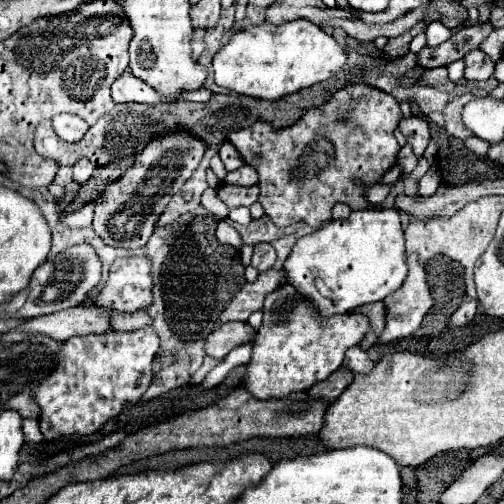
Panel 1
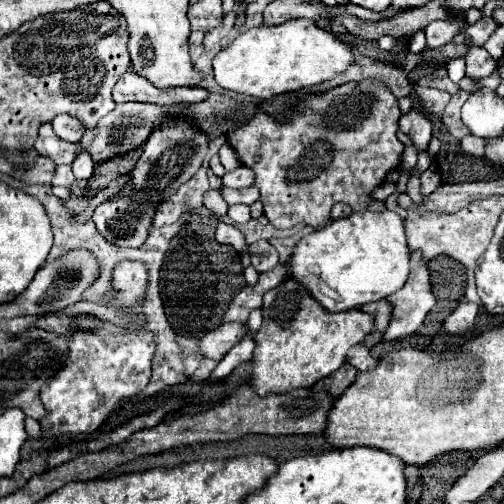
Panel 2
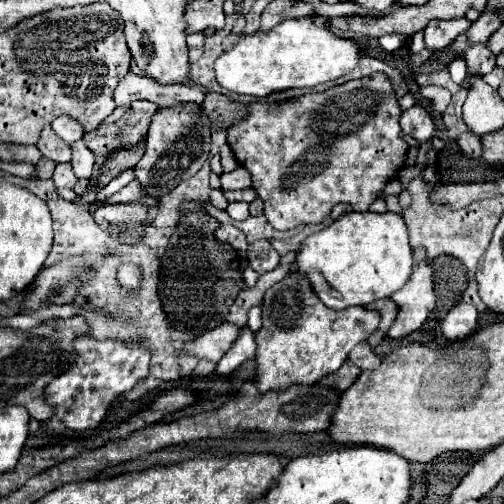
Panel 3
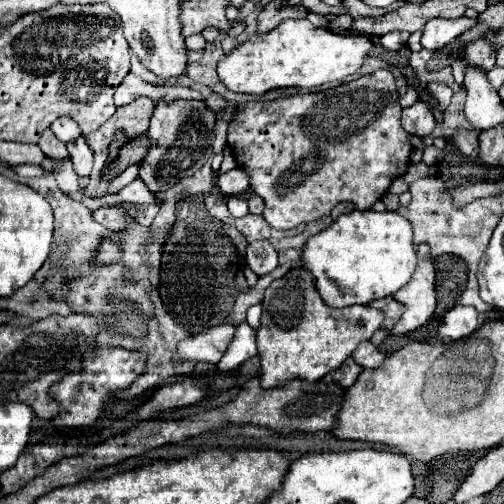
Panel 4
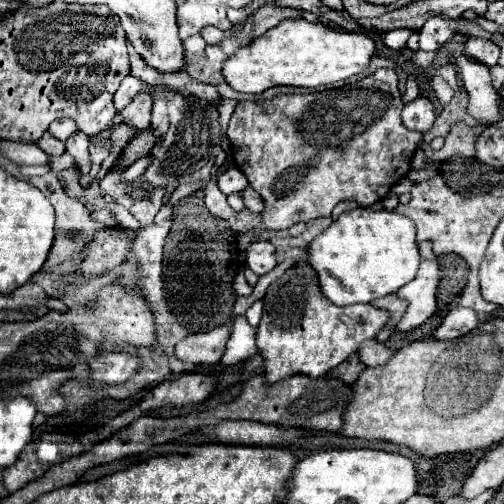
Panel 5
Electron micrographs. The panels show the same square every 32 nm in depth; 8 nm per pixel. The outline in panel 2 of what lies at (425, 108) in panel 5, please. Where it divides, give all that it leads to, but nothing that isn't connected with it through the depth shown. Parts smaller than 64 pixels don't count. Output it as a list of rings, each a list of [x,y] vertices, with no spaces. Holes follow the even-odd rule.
[[[410,110],[400,118],[400,130],[412,140],[416,146],[416,152],[422,152],[428,148],[428,142],[432,138],[432,124],[420,110]]]

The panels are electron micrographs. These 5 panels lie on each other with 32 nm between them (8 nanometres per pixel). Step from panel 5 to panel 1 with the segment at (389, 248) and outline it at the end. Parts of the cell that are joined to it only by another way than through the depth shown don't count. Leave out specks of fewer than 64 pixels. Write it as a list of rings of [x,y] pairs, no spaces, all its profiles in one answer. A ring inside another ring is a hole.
[[[382,208],[382,210],[360,210],[352,212],[348,218],[330,220],[312,234],[296,240],[290,256],[284,260],[282,270],[286,274],[286,284],[292,284],[296,292],[300,292],[300,296],[316,308],[320,318],[346,314],[356,306],[384,300],[388,294],[400,288],[408,272],[400,214],[394,208]]]

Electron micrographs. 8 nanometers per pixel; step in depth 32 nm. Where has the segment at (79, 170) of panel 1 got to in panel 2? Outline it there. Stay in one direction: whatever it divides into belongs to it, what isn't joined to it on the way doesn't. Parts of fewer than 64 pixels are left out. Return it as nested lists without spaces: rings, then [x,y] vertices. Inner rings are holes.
[[[80,152],[78,158],[72,162],[72,170],[74,170],[76,180],[88,180],[92,176],[92,172],[94,172],[94,162],[92,162],[90,154]]]

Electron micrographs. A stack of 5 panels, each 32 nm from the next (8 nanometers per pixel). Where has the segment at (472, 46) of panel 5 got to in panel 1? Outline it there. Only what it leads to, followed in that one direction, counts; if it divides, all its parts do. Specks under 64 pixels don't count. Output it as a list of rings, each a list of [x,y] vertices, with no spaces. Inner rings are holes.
[[[480,50],[468,52],[468,54],[464,56],[464,64],[466,64],[466,68],[464,68],[464,78],[466,78],[468,82],[484,82],[484,80],[488,80],[488,78],[492,76],[492,72],[494,72],[494,62],[492,62],[486,54],[482,54]]]

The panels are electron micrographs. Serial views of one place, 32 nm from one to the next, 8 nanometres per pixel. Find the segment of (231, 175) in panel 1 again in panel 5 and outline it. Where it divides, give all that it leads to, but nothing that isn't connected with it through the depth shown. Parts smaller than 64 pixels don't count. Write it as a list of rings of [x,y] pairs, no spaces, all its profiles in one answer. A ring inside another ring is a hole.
[[[230,168],[230,170],[226,170],[224,174],[218,176],[218,188],[220,188],[224,194],[242,192],[246,186],[248,186],[248,180],[246,180],[244,172],[238,170],[238,168]]]

